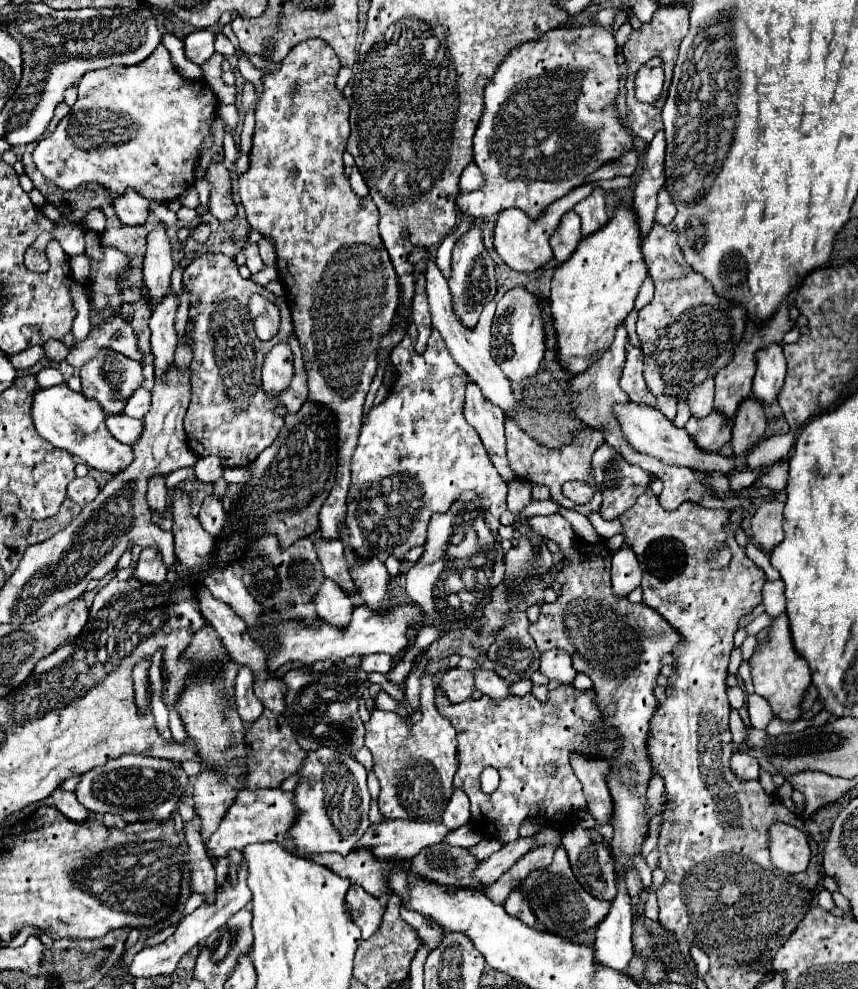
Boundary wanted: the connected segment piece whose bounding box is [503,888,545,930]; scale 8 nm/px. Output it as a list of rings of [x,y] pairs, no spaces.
[[[515,888],[515,890],[509,894],[509,898],[507,898],[507,902],[505,902],[503,906],[505,906],[505,912],[507,912],[509,916],[515,916],[515,918],[523,920],[527,926],[531,926],[531,928],[535,928],[535,930],[545,930],[545,926],[537,920],[535,912],[531,910],[531,904],[529,904],[529,900],[527,900],[527,896],[523,894],[521,888]]]

